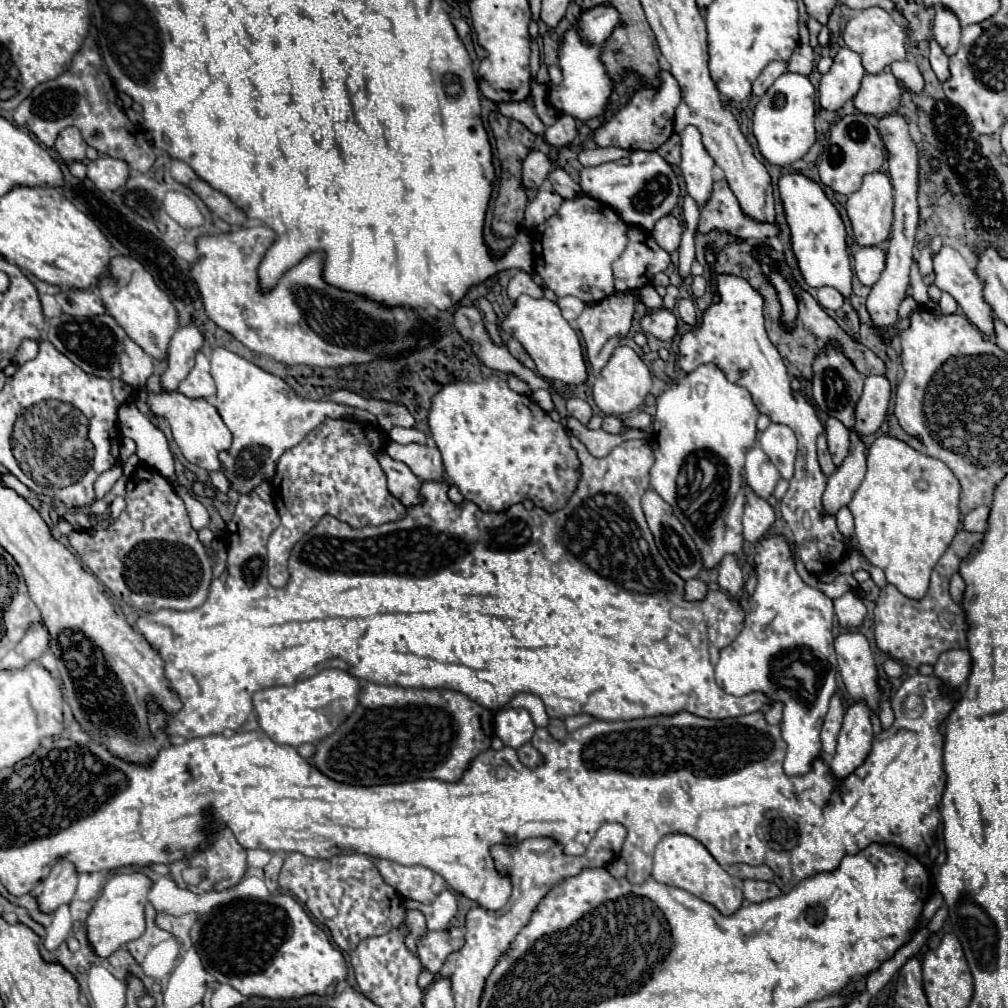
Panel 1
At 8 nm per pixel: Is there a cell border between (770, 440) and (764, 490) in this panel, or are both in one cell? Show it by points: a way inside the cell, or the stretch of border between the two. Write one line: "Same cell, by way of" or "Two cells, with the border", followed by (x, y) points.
Two cells, with the border (757, 444), (777, 467), (782, 479)

